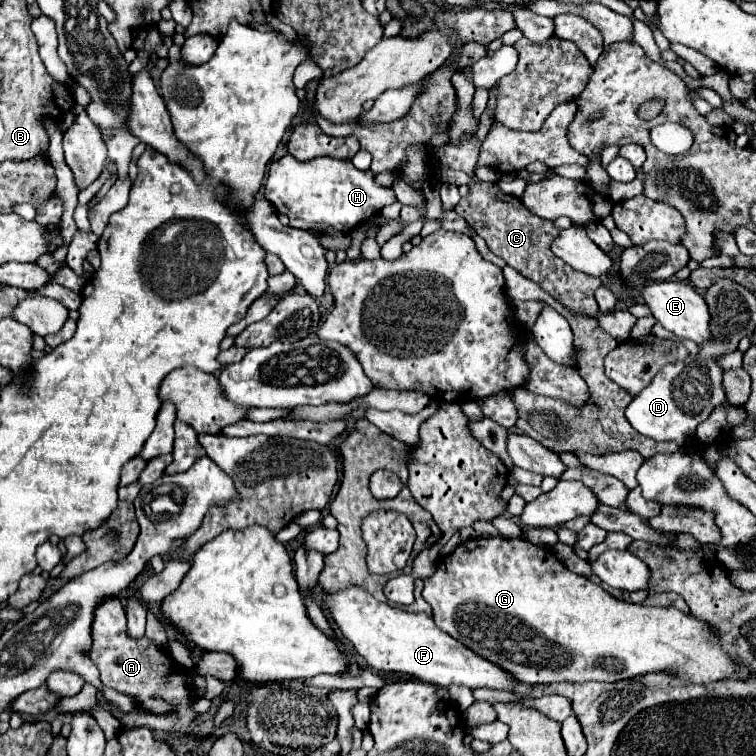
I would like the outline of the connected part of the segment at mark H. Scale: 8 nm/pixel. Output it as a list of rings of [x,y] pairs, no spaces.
[[[287,154],[271,164],[269,178],[265,182],[265,198],[279,214],[285,214],[295,228],[311,230],[319,228],[319,224],[327,224],[327,228],[351,232],[355,226],[377,216],[385,206],[393,204],[395,192],[393,188],[377,184],[371,170],[361,172],[349,160],[313,158],[301,162]]]

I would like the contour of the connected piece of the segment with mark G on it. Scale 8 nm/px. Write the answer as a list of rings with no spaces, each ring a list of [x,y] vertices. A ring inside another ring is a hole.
[[[475,538],[469,542],[463,542],[461,546],[457,546],[453,550],[453,554],[445,556],[439,562],[437,572],[425,580],[425,588],[423,588],[423,598],[425,602],[431,606],[433,610],[433,618],[435,624],[447,632],[449,636],[453,636],[455,640],[459,640],[463,646],[467,646],[469,650],[473,650],[475,654],[483,656],[485,660],[499,664],[499,668],[511,672],[519,682],[527,682],[527,684],[551,684],[551,682],[589,682],[589,680],[597,680],[597,682],[619,682],[619,680],[631,680],[635,676],[643,676],[643,674],[651,674],[651,672],[665,672],[671,674],[675,678],[679,678],[683,684],[711,684],[711,682],[719,682],[719,680],[747,680],[751,678],[751,670],[747,666],[743,666],[737,658],[727,656],[727,652],[723,652],[723,646],[719,642],[719,634],[717,630],[707,624],[705,620],[699,620],[691,614],[683,614],[677,608],[649,608],[643,604],[631,604],[631,602],[623,602],[613,598],[609,592],[605,592],[599,584],[593,584],[589,578],[583,578],[575,572],[571,572],[569,568],[565,568],[553,550],[543,546],[535,546],[527,540],[515,538],[515,540],[505,540],[505,538]]]

